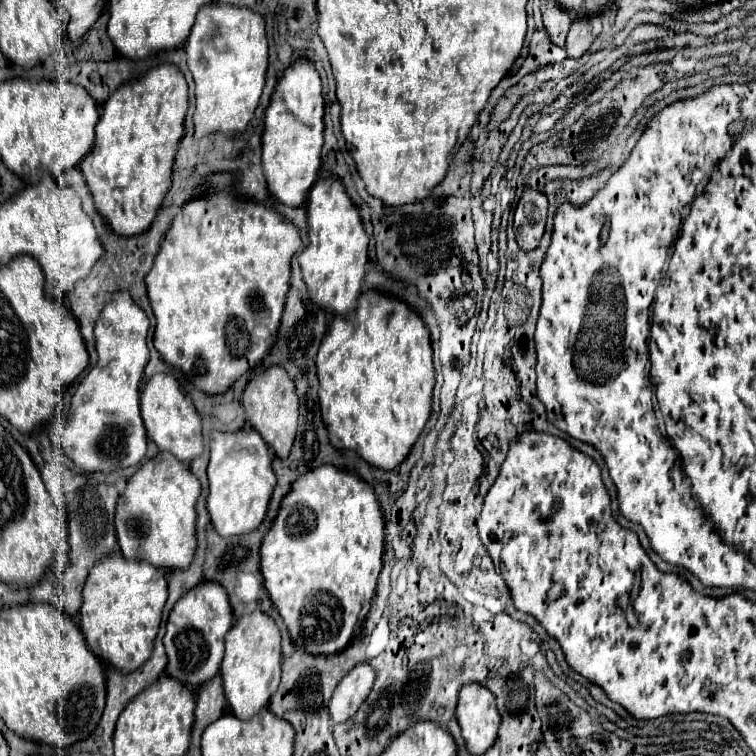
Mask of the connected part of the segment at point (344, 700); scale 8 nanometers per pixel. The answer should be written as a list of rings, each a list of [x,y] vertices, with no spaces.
[[[362,662],[358,664],[354,670],[350,670],[340,684],[334,690],[334,696],[330,700],[330,716],[334,722],[342,722],[348,720],[352,714],[356,714],[356,710],[360,708],[360,704],[368,698],[372,686],[376,680],[376,670]]]

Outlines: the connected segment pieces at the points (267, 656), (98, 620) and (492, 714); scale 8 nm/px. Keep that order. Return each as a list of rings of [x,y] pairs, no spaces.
[[[256,610],[236,620],[236,624],[226,634],[226,654],[220,674],[224,682],[224,694],[234,716],[248,720],[268,706],[272,694],[278,690],[282,674],[280,630],[270,616]]]
[[[120,552],[98,562],[86,580],[84,604],[80,612],[82,632],[90,650],[118,670],[124,670],[124,674],[142,666],[152,654],[166,598],[166,574],[156,570],[156,566],[148,566],[148,562],[124,560]]]
[[[466,684],[460,690],[456,718],[472,754],[484,754],[498,738],[500,714],[496,698],[480,684]]]

